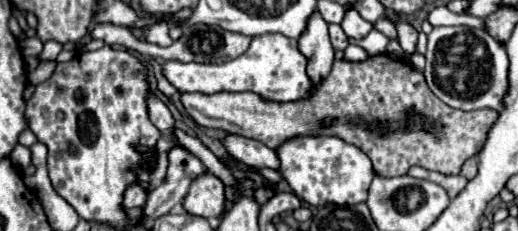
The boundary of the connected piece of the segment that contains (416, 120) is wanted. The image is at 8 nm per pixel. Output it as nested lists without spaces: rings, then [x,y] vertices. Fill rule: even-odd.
[[[384,53],[360,63],[334,61],[330,75],[308,101],[276,105],[260,101],[256,93],[184,93],[182,105],[198,125],[244,135],[270,149],[296,135],[340,137],[360,147],[382,177],[406,175],[414,165],[458,175],[462,163],[482,149],[484,137],[496,119],[494,109],[460,111],[444,105],[428,89],[422,73],[412,71],[408,61],[396,61]]]

